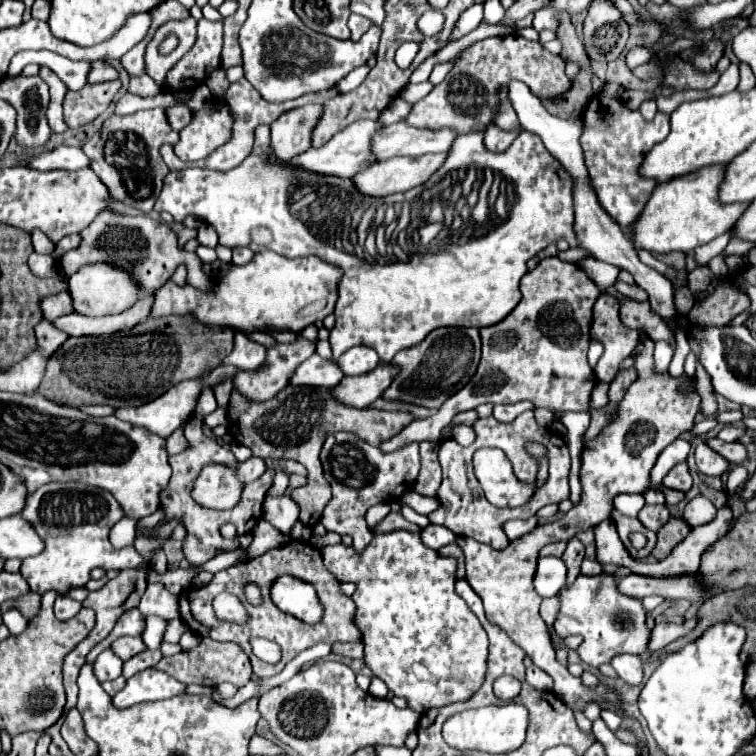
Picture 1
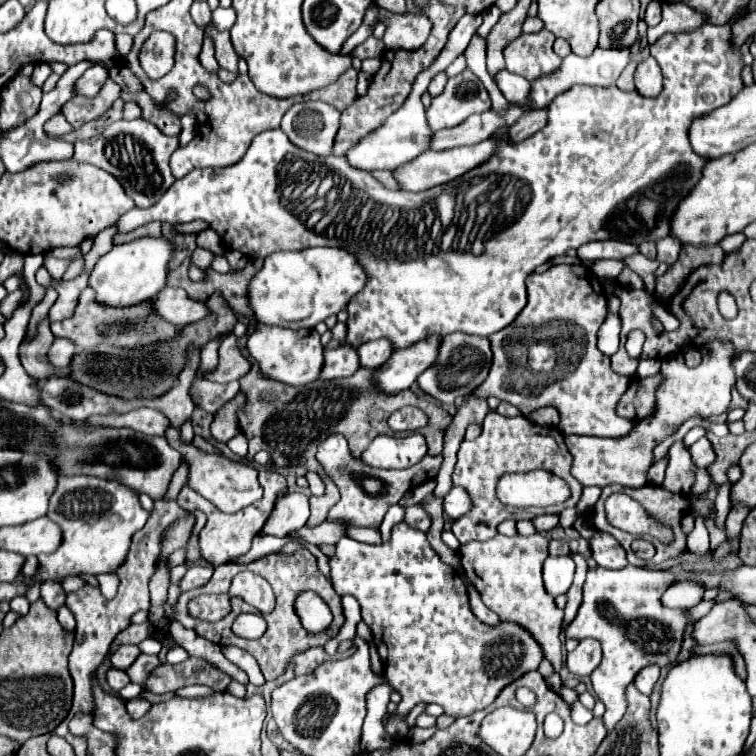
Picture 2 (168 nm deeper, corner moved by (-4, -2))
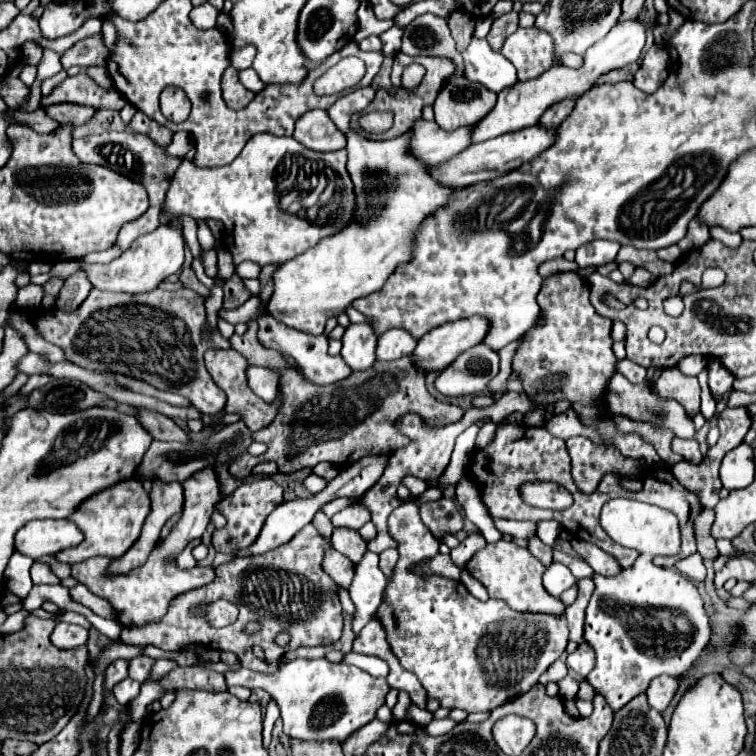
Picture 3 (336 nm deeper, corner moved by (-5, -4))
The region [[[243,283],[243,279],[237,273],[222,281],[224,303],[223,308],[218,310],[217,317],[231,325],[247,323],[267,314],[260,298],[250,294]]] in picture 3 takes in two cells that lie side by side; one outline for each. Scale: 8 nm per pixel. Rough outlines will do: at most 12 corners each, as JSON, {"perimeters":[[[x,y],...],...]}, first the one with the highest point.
{"perimeters":[[[237,273],[222,281],[223,309],[239,308],[252,294]],[[260,298],[249,300],[234,310],[218,310],[217,317],[236,325],[266,315]]]}

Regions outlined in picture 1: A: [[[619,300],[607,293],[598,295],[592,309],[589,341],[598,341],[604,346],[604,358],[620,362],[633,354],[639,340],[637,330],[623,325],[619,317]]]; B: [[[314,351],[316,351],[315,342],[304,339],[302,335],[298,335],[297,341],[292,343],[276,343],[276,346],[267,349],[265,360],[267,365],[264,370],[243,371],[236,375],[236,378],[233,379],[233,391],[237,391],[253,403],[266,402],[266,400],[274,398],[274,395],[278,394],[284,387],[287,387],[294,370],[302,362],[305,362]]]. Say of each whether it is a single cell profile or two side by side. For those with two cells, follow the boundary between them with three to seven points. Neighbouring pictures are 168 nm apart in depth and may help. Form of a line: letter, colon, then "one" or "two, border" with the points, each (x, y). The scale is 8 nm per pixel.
A: one
B: one

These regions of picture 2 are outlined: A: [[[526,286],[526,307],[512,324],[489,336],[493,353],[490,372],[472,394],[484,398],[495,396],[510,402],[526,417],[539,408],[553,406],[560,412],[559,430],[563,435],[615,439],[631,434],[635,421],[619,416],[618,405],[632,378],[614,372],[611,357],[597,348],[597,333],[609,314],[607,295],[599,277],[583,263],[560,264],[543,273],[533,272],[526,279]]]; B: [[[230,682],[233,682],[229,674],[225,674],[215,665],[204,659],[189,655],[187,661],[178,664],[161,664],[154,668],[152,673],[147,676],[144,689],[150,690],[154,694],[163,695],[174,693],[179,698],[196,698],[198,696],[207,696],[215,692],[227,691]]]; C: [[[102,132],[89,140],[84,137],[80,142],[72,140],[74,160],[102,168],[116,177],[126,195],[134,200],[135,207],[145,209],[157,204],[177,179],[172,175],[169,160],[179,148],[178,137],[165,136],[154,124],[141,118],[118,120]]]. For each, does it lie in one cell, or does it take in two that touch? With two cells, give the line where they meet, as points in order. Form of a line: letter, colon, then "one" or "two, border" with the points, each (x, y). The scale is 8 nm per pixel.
A: one
B: two, border (214, 690), (206, 685), (186, 684), (172, 692)
C: one

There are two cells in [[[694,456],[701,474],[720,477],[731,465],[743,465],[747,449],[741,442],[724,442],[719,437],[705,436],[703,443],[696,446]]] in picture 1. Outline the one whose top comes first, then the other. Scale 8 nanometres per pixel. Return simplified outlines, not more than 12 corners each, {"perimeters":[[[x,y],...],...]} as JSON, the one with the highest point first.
{"perimeters":[[[705,436],[714,452],[733,466],[743,465],[748,456],[739,441],[728,443],[719,437]],[[706,443],[695,449],[701,474],[720,477],[731,463]]]}

